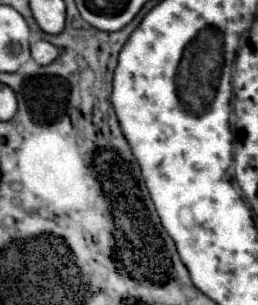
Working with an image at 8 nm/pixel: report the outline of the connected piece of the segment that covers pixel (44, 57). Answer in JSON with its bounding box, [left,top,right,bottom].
[31,41,59,65]

